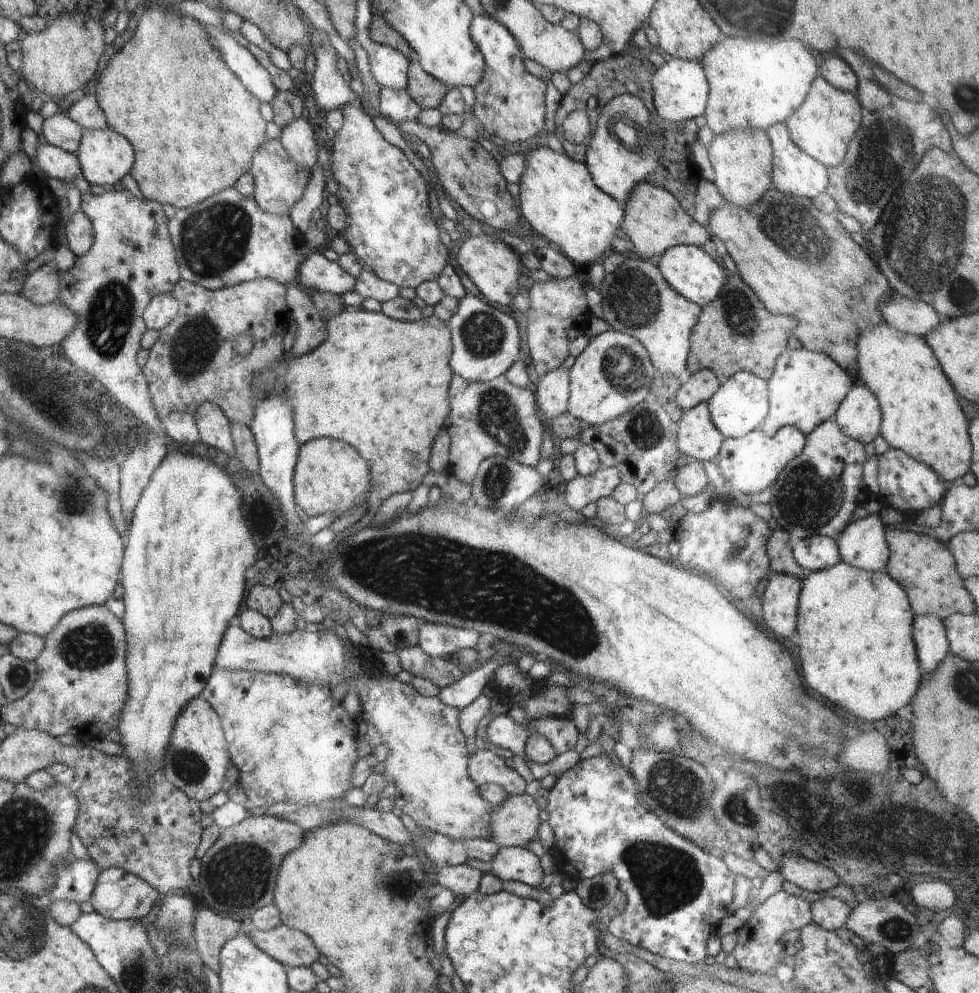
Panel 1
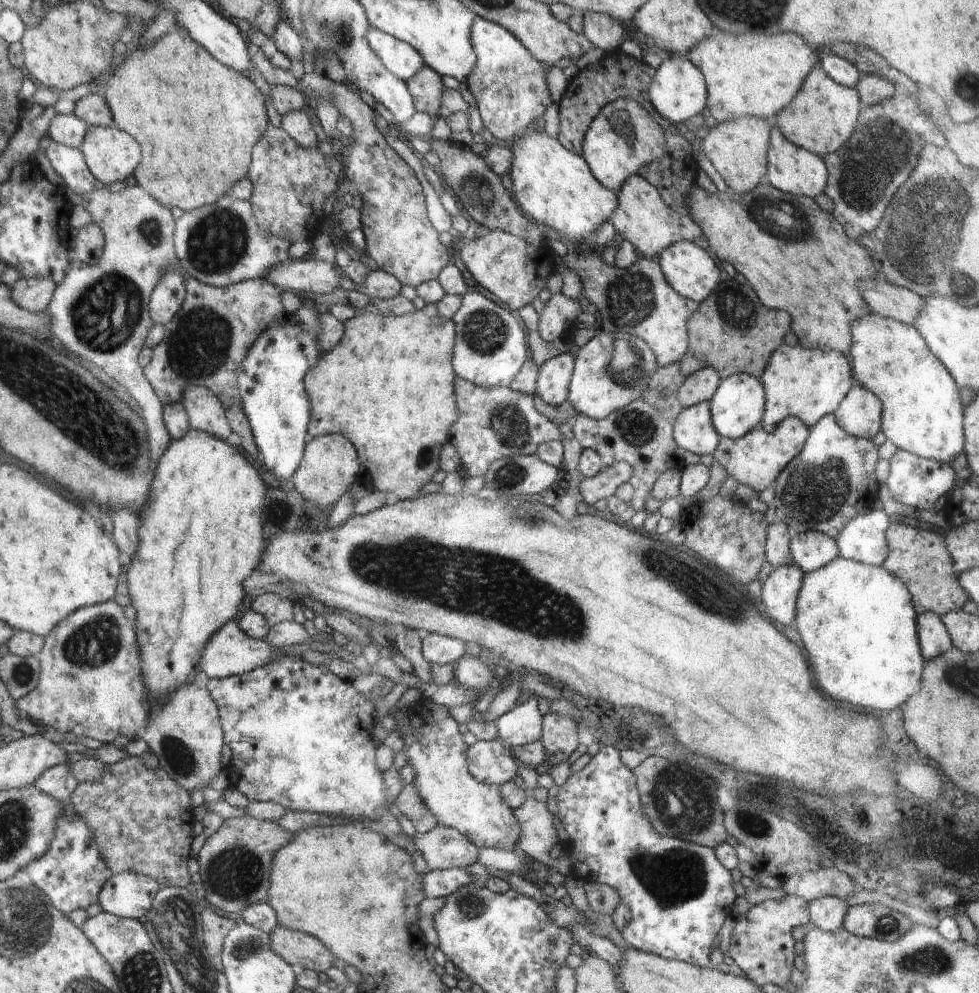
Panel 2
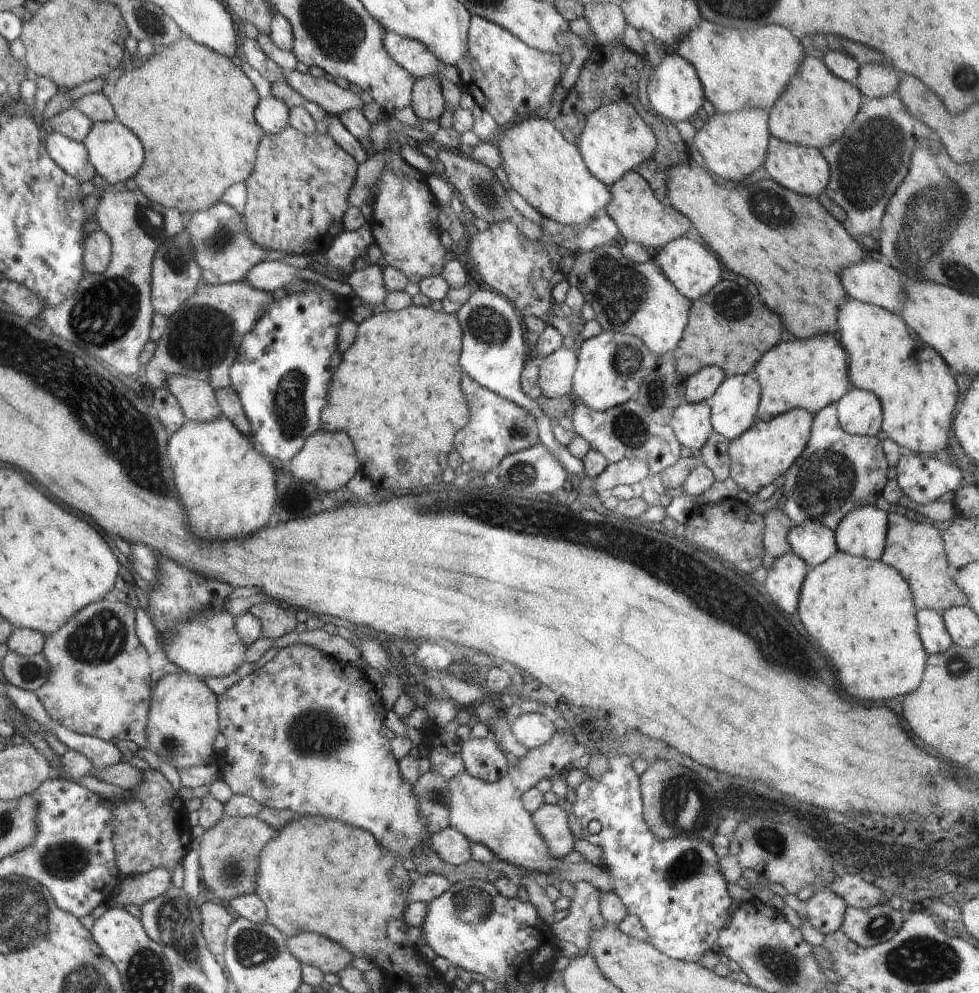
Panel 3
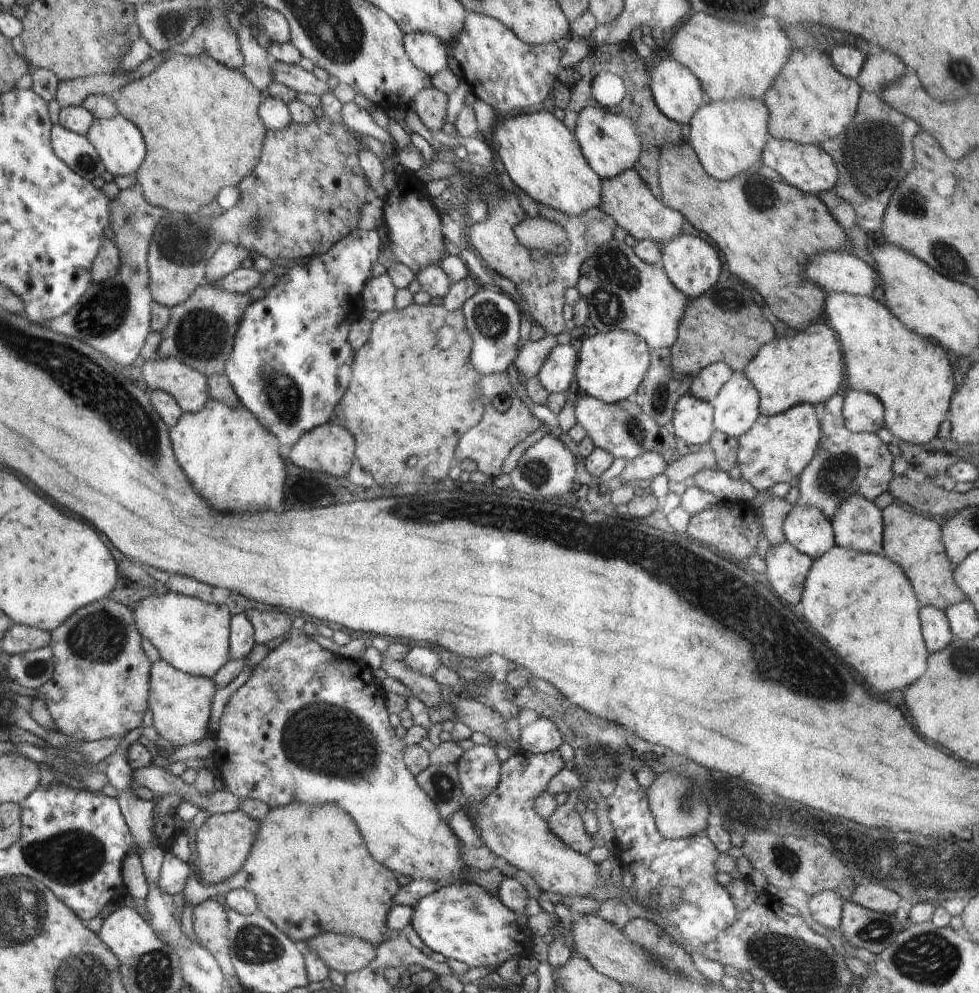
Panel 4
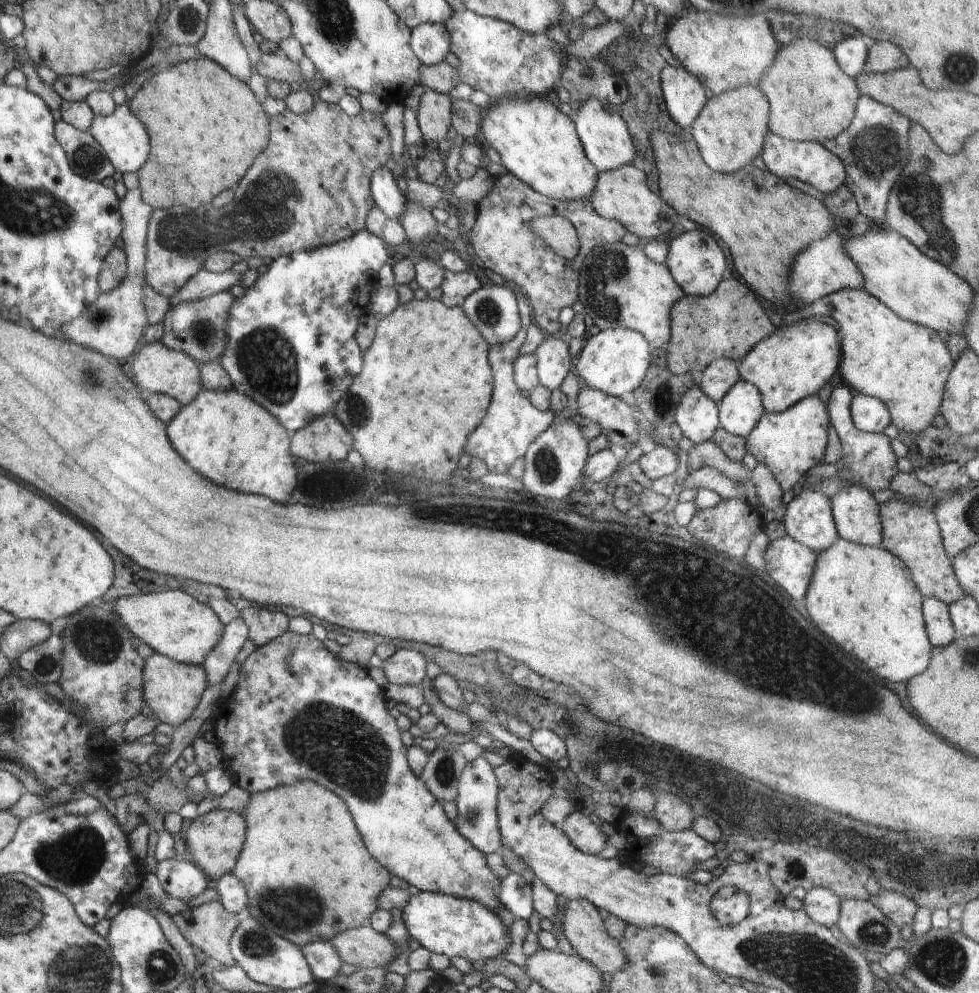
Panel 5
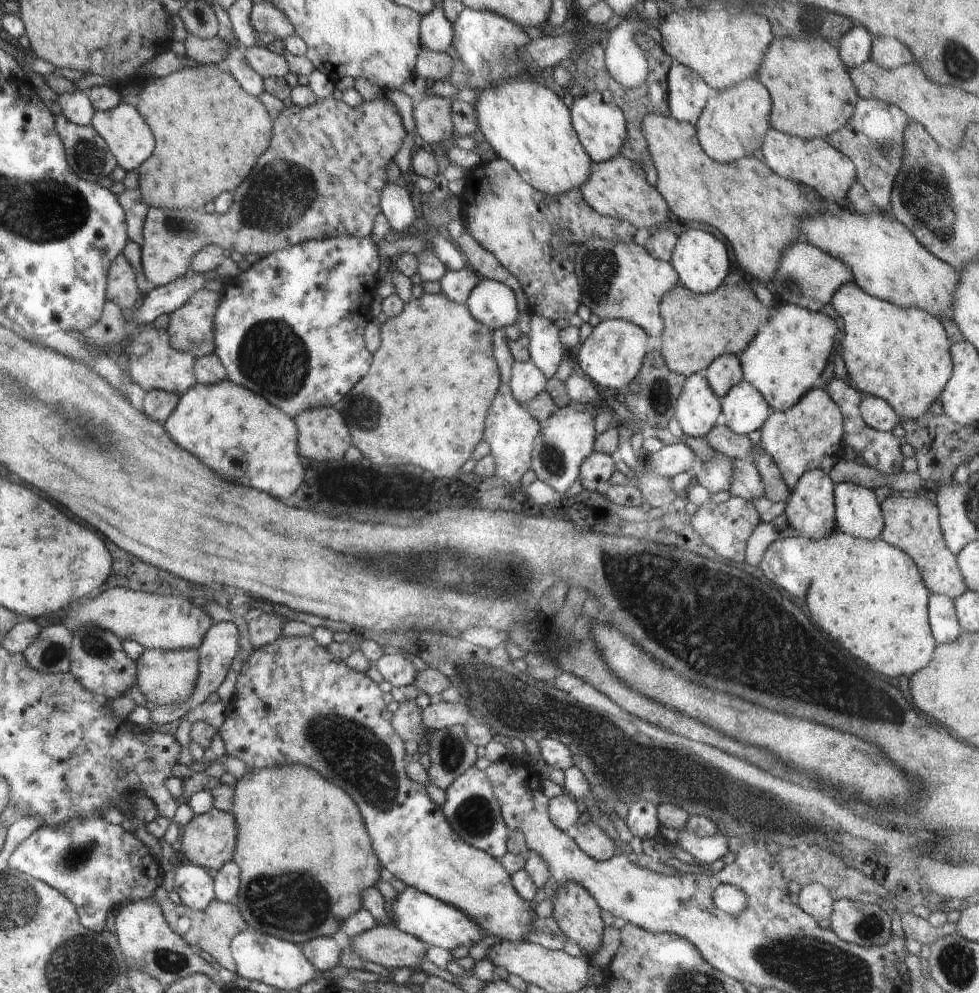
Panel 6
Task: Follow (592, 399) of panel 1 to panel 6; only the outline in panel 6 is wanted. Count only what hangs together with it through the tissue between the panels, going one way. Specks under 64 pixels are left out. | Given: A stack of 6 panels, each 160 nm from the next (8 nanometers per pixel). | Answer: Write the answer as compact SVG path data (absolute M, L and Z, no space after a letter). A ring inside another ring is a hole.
M624 319L600 321L589 337L581 344L576 363L582 374L593 383L612 390L623 389L636 378L642 366L649 334L633 322Z

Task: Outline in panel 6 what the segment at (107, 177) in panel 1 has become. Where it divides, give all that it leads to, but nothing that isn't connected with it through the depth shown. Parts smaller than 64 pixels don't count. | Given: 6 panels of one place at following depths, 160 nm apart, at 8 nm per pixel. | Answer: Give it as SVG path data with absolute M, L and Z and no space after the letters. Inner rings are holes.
M122 100L113 108L107 111L96 111L95 118L92 119L92 127L102 135L111 153L115 155L116 162L124 170L134 170L152 156L154 150L154 136L150 128L146 126L146 120L138 111L138 107L124 103Z

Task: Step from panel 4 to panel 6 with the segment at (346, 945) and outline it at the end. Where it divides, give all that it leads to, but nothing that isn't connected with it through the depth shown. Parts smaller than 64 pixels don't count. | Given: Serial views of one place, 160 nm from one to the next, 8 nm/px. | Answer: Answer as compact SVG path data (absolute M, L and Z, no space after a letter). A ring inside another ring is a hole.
M391 923L377 924L347 942L364 962L375 962L393 970L404 966L416 968L427 960L425 954L429 947L419 938L402 932Z

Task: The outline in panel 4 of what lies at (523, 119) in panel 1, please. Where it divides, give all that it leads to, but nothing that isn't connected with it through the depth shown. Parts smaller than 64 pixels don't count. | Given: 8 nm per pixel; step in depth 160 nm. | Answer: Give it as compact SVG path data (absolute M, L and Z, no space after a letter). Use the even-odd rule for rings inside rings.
M465 12L462 30L447 42L447 54L454 57L460 64L461 73L471 92L476 98L490 104L498 115L498 119L512 114L520 114L524 108L532 108L544 102L554 86L554 80L562 67L560 58L562 51L556 43L529 45L522 42L503 22L480 13Z

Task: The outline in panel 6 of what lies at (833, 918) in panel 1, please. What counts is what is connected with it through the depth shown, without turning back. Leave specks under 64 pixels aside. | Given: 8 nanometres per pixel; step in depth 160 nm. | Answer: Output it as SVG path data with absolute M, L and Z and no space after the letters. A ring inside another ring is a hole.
M810 883L799 890L798 906L804 910L808 916L815 918L818 922L825 918L830 918L833 911L833 898L828 889L820 883Z

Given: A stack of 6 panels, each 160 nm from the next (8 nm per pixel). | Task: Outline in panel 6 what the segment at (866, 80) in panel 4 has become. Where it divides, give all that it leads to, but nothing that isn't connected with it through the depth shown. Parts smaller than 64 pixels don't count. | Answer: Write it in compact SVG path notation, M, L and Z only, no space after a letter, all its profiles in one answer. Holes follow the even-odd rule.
M874 38L870 60L885 69L895 69L912 62L910 50L896 38Z

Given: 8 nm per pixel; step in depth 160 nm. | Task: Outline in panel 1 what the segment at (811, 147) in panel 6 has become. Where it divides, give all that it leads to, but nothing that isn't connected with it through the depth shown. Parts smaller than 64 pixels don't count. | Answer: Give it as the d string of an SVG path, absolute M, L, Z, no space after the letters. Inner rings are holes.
M774 124L768 132L768 138L772 142L772 156L774 170L772 170L772 186L784 194L794 194L814 200L819 194L825 192L829 183L827 168L815 158L808 156L802 150L796 148L796 144L790 140L786 124Z

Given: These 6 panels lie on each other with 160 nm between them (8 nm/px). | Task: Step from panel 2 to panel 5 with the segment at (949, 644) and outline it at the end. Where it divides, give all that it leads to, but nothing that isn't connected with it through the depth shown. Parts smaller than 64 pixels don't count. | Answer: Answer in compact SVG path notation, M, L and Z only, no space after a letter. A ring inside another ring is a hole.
M923 597L923 617L932 647L948 646L956 637L949 605L934 597Z

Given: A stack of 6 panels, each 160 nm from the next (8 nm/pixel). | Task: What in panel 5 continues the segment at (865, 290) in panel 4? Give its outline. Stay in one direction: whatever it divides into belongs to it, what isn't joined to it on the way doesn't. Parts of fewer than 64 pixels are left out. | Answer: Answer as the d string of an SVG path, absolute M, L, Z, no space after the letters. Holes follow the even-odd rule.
M836 221L836 226L821 239L808 246L794 262L790 276L790 292L806 304L815 304L823 296L842 289L863 289L864 277L859 267L843 251L843 226Z

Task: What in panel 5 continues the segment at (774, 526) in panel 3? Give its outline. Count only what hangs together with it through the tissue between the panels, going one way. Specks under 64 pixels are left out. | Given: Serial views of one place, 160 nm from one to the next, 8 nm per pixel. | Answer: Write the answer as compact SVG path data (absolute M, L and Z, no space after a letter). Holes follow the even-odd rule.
M758 463L756 467L750 471L748 478L753 482L756 489L756 496L759 498L758 505L761 510L772 510L776 512L776 520L782 520L784 514L784 506L782 505L783 490L774 478L774 475L768 470L768 467L762 463Z

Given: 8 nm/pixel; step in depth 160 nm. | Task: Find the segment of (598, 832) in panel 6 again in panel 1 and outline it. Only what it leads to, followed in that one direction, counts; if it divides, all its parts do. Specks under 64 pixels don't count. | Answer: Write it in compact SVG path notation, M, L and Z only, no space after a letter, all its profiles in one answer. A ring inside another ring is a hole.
M525 792L510 795L491 813L493 841L499 847L528 848L539 838L540 811L533 796Z

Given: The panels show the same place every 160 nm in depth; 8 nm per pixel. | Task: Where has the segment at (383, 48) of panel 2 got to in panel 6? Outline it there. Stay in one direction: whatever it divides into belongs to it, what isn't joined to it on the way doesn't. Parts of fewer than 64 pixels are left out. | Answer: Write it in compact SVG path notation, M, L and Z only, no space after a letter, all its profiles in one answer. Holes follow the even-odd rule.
M436 5L421 18L419 39L422 47L434 52L446 51L453 42L453 34L453 24L446 19L442 5Z

